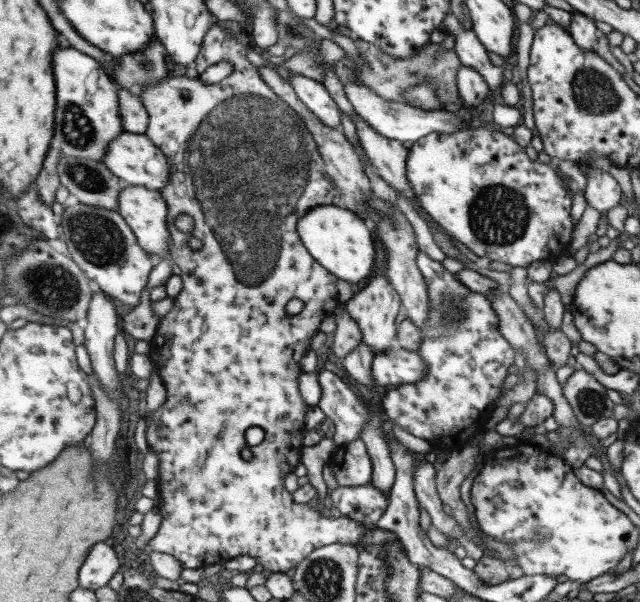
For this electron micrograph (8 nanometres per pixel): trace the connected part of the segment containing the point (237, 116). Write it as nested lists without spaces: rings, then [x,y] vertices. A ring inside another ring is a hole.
[[[213,21],[213,25],[203,36],[201,47],[195,59],[195,67],[198,74],[205,73],[209,65],[215,65],[219,61],[231,63],[231,73],[217,83],[209,84],[209,81],[201,81],[198,75],[192,80],[185,76],[166,77],[165,80],[158,81],[153,85],[142,87],[139,98],[146,109],[148,122],[144,134],[152,141],[165,156],[169,164],[169,177],[166,184],[160,191],[160,196],[165,202],[167,215],[165,216],[166,230],[170,235],[170,246],[167,255],[171,256],[172,263],[180,269],[179,277],[182,281],[182,288],[173,297],[173,305],[158,321],[156,334],[148,342],[149,350],[146,355],[151,361],[151,366],[155,374],[159,376],[165,387],[165,400],[155,411],[144,415],[145,421],[145,441],[147,447],[156,452],[157,475],[157,496],[159,496],[158,506],[156,507],[161,520],[154,536],[149,539],[144,548],[143,554],[148,555],[150,551],[166,553],[172,555],[181,562],[184,569],[204,568],[214,563],[222,563],[225,560],[240,555],[252,557],[257,565],[261,565],[263,570],[269,572],[290,572],[308,553],[314,549],[341,543],[343,545],[356,545],[356,541],[364,534],[365,529],[361,524],[353,521],[349,517],[340,516],[338,518],[327,518],[319,514],[316,508],[309,508],[307,504],[295,504],[290,494],[283,486],[284,475],[291,473],[299,462],[299,453],[302,448],[301,439],[305,432],[305,415],[311,409],[299,396],[299,374],[302,369],[299,365],[301,357],[310,349],[310,339],[318,332],[319,323],[323,317],[332,313],[335,306],[339,303],[337,290],[335,290],[336,277],[322,268],[304,248],[302,241],[296,232],[296,221],[306,212],[307,209],[316,205],[329,205],[333,201],[335,189],[330,180],[323,177],[324,161],[321,160],[317,152],[315,142],[304,125],[304,121],[282,100],[279,99],[267,84],[260,78],[257,68],[245,58],[248,49],[242,36],[236,36],[231,32],[231,25],[224,24],[217,26],[218,21]],[[188,91],[187,98],[183,98],[181,93]],[[185,214],[193,219],[191,231],[183,233],[174,228],[172,224],[176,215]],[[191,237],[202,241],[201,249],[192,252],[187,245]],[[293,297],[303,301],[303,310],[295,316],[285,314],[285,304]],[[258,427],[263,431],[264,438],[255,446],[245,444],[243,435],[246,429]],[[244,447],[250,449],[253,459],[245,461],[239,455]]]

